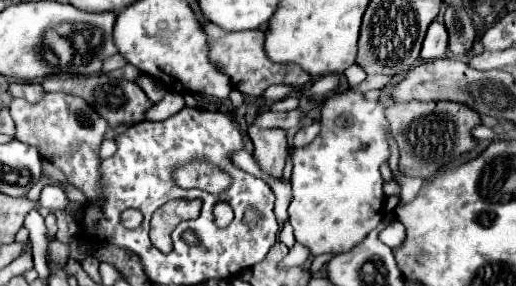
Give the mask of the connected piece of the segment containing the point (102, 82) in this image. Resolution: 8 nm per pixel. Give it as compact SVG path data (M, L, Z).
M107 74L69 76L69 78L53 78L53 76L47 76L41 82L41 86L43 86L43 90L49 90L49 92L73 92L75 96L85 98L109 122L111 128L119 126L121 122L131 122L131 124L141 122L143 120L143 112L151 106L151 100L145 96L145 92L135 82L115 80L115 78L109 78Z

